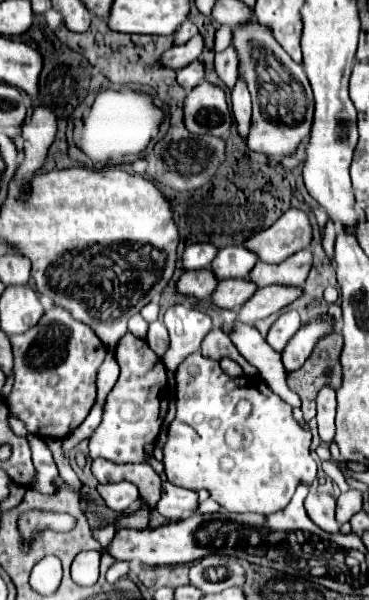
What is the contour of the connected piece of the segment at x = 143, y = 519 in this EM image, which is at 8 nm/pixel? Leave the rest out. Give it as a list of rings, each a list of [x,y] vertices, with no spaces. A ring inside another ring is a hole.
[[[143,503],[141,505],[141,509],[135,513],[135,515],[131,515],[131,517],[127,517],[127,519],[123,519],[121,523],[117,523],[117,529],[121,529],[121,527],[135,527],[135,529],[147,529],[149,525],[147,525],[147,513],[149,513],[149,507]]]

